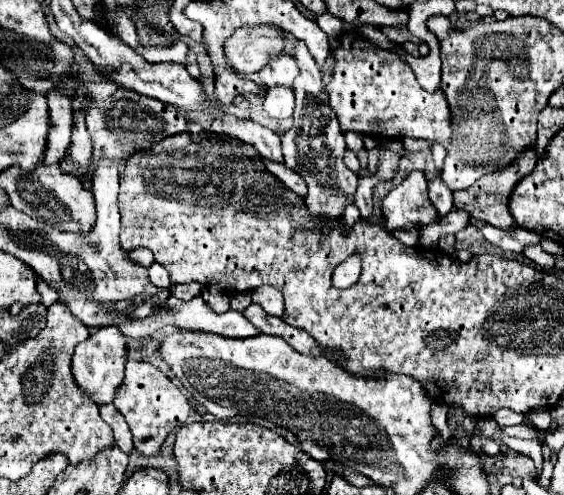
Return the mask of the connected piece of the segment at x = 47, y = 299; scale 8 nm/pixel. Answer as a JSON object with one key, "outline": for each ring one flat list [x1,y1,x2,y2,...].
{"outline":[[39,278,36,285,37,291,40,293,42,300,41,303,49,308,52,304,59,300,59,294,49,290,49,285,43,282,43,279]]}

